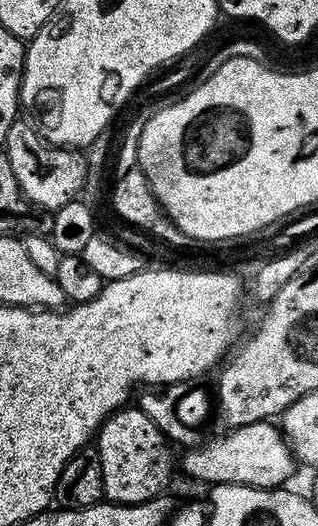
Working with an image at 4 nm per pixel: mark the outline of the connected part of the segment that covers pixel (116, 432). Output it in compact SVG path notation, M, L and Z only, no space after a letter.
M125 405L115 411L100 427L94 446L99 451L102 461L102 485L104 499L107 502L125 505L149 503L150 500L165 494L164 486L172 475L173 448L170 446L168 436L162 434L158 425L154 425L154 421L150 421L150 417L146 417L146 413L142 413L139 406Z

